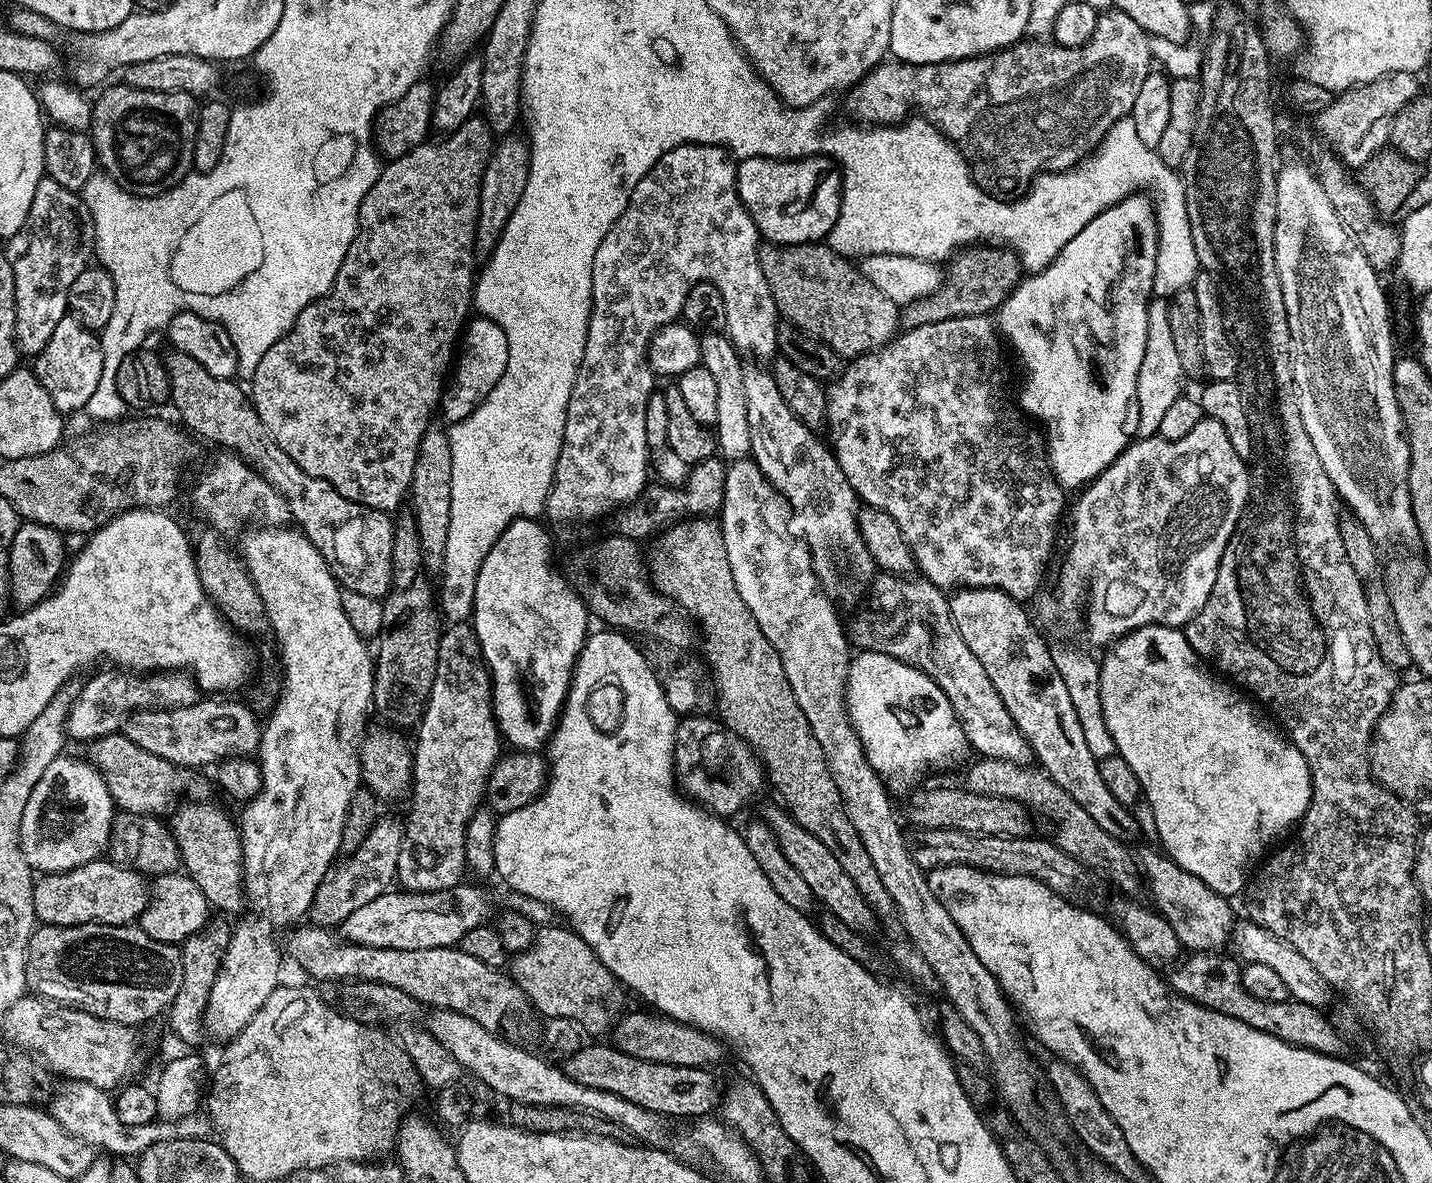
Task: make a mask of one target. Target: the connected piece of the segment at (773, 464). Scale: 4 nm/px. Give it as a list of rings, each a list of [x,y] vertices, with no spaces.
[[[748,366],[745,367],[744,377],[746,378],[746,414],[750,417],[751,459],[755,460],[762,474],[786,501],[794,517],[795,527],[804,543],[808,545],[808,552],[812,555],[812,568],[820,579],[824,593],[841,605],[852,604],[867,588],[869,591],[873,587],[878,575],[874,558],[870,558],[870,550],[866,550],[866,542],[862,542],[862,534],[858,530],[856,492],[850,486],[850,482],[846,482],[846,474],[842,474],[842,466],[838,466],[835,451],[825,441],[824,445],[816,437],[817,433],[807,428],[792,413],[790,406],[786,406],[786,398],[782,398],[771,371],[767,367]]]

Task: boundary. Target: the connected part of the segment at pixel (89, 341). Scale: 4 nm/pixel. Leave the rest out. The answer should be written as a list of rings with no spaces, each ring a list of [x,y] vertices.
[[[65,314],[62,322],[54,326],[50,342],[34,357],[34,371],[38,382],[50,394],[54,406],[61,414],[84,410],[98,387],[102,375],[102,346],[99,335],[87,328],[77,316]]]

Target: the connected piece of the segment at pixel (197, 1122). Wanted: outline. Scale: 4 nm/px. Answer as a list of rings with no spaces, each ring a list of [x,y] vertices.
[[[70,1080],[65,1088],[52,1100],[50,1111],[54,1119],[74,1138],[86,1142],[94,1150],[103,1150],[116,1158],[136,1158],[150,1146],[158,1142],[171,1140],[195,1140],[203,1137],[206,1120],[203,1115],[187,1116],[182,1120],[155,1119],[146,1126],[126,1126],[118,1118],[113,1097],[98,1086],[90,1086],[90,1082]]]

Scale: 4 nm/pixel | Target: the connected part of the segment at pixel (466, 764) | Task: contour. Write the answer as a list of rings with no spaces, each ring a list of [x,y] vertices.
[[[452,622],[443,629],[440,637],[440,649],[438,650],[438,662],[436,663],[436,677],[432,683],[432,693],[428,696],[428,707],[424,709],[424,716],[418,725],[416,740],[414,739],[414,759],[412,762],[412,786],[410,789],[410,801],[412,809],[408,812],[408,820],[404,824],[404,841],[402,850],[398,854],[398,866],[396,867],[396,880],[399,887],[406,892],[430,892],[446,890],[454,887],[465,879],[466,865],[464,863],[464,847],[466,846],[466,828],[470,818],[476,813],[476,809],[481,807],[486,796],[488,787],[488,775],[492,772],[492,767],[502,755],[502,737],[500,729],[496,726],[496,718],[492,711],[492,682],[490,673],[480,655],[480,643],[476,637],[476,629],[468,622]]]

